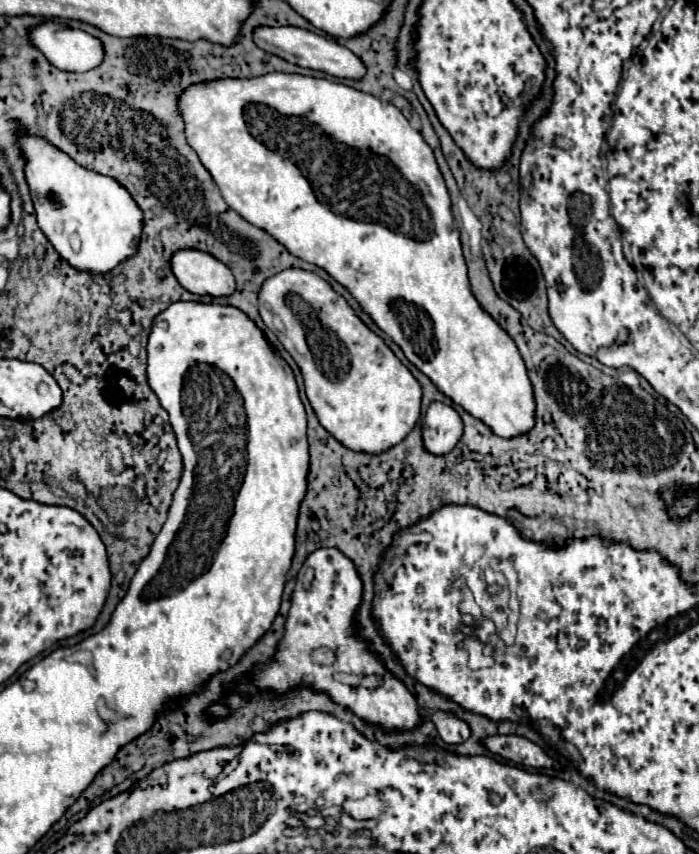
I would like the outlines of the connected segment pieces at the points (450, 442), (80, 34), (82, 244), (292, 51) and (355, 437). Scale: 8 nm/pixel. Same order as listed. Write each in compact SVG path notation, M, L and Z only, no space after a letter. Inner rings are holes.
M432 402L422 420L424 448L436 456L448 454L458 444L462 430L462 418L452 406L444 402Z
M42 22L32 28L30 40L56 68L66 72L86 72L104 60L104 46L96 36L58 22Z
M20 132L20 144L26 156L26 180L30 184L38 224L64 260L76 270L106 274L136 254L144 216L118 180L78 166L68 154L40 136Z
M282 26L282 28L258 28L256 34L254 34L254 40L256 44L270 52L270 54L276 54L292 64L298 64L302 68L312 68L312 70L322 70L330 76L336 76L336 78L350 78L350 80L362 80L366 76L366 68L364 68L364 62L354 54L350 52L348 48L344 48L342 44L338 44L336 40L330 40L328 36L320 36L320 34L314 34L310 30L302 30L302 28L294 28L294 26Z
M284 270L268 278L260 288L260 316L264 324L276 334L282 346L296 360L304 376L306 396L320 420L320 424L348 450L364 454L380 454L400 444L420 418L422 388L410 370L396 358L386 342L370 332L354 314L348 302L332 290L332 286L306 270Z

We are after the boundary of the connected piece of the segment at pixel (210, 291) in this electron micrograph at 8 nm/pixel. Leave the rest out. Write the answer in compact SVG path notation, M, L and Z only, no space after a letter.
M178 250L172 256L172 272L192 294L230 296L236 290L236 282L228 266L200 250Z

